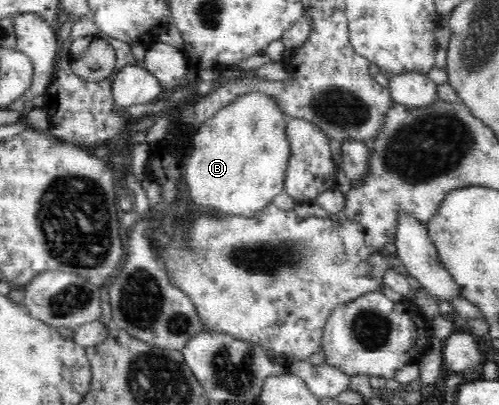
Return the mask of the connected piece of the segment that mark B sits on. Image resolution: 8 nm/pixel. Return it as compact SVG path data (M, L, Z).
M249 90L202 122L191 137L191 151L184 161L184 178L191 199L212 212L257 214L284 189L291 153L285 131L287 118L273 94Z

